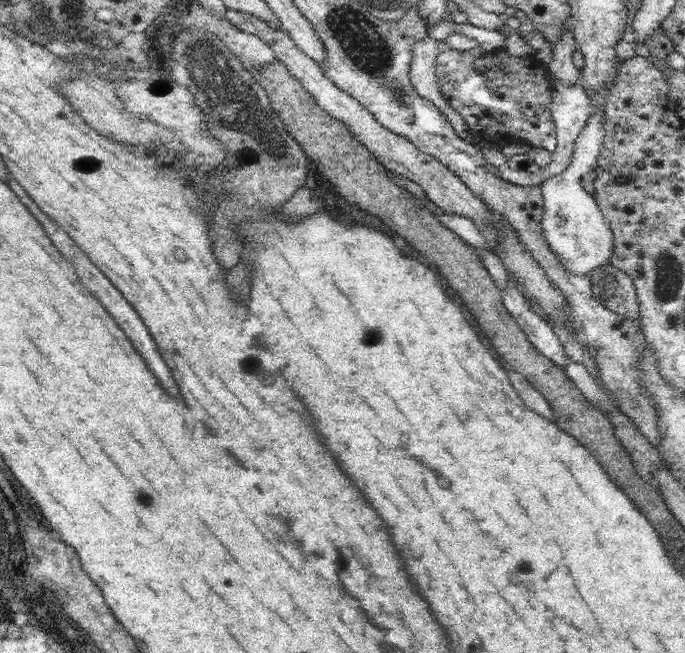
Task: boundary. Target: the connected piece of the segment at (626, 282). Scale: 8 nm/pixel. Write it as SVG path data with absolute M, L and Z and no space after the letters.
M610 263L590 277L593 297L601 305L626 318L639 318L640 309L632 277Z

